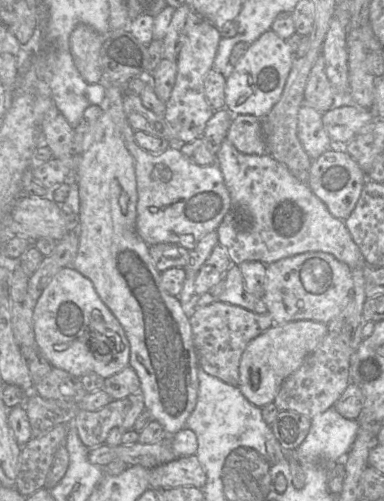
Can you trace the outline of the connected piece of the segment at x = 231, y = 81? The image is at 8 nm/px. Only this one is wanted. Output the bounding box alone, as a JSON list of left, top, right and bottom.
[225,29,295,118]

